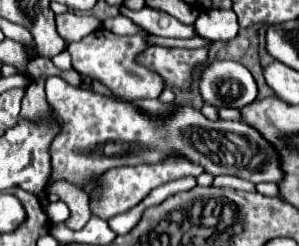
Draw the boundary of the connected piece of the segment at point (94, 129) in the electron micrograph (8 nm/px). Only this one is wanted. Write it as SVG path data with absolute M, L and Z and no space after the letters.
M60 77L46 79L46 99L58 111L64 125L50 145L52 173L48 185L38 195L40 199L48 197L54 181L86 187L112 167L162 161L176 153L196 161L196 165L202 165L212 175L236 175L252 183L276 183L282 177L272 145L242 121L210 121L192 107L180 107L166 121L150 119L130 103L96 95L84 87L72 87Z

